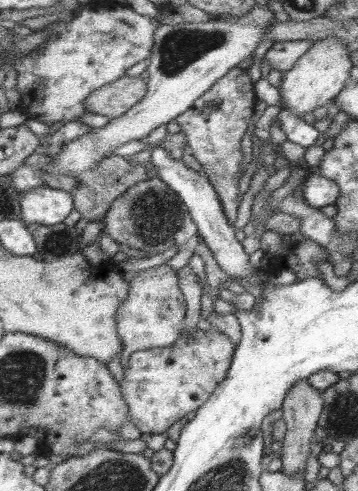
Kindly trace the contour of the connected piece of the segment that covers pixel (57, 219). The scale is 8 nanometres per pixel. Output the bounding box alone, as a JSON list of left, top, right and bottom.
[19,186,74,226]

